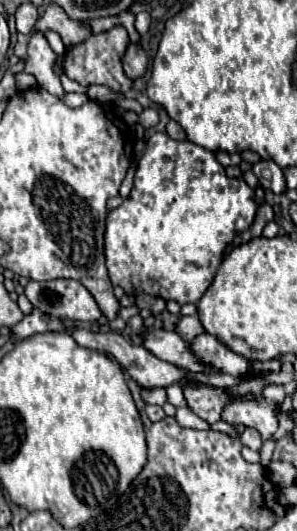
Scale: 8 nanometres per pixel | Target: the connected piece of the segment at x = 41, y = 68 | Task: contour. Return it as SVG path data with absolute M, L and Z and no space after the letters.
M35 32L29 40L29 50L27 50L27 64L25 70L27 74L33 74L39 82L41 88L45 88L47 92L55 94L57 98L63 98L63 102L67 102L67 106L77 108L83 102L87 102L87 94L69 94L63 90L59 76L53 72L53 64L55 64L57 56L55 52L49 48L45 36L41 32Z

